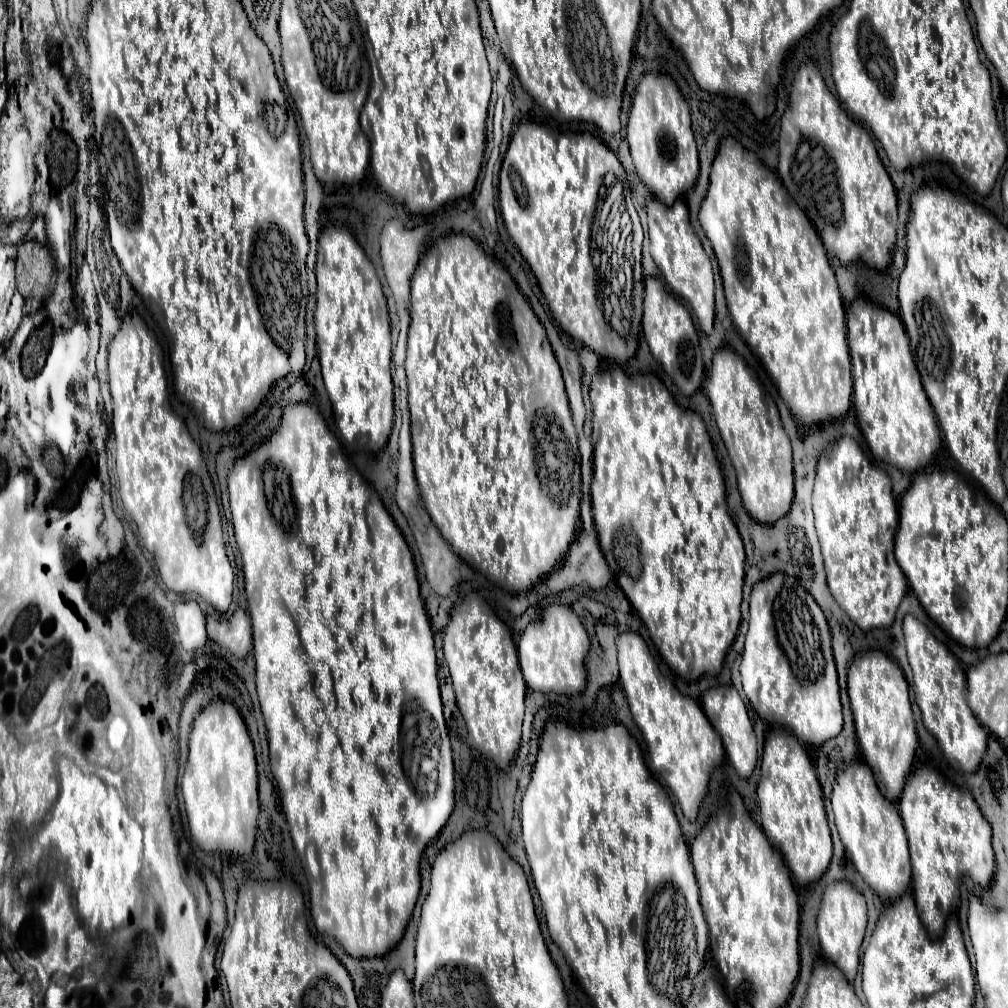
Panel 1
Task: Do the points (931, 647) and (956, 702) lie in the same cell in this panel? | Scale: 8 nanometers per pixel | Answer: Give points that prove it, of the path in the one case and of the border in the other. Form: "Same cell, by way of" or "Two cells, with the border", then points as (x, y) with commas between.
Same cell, by way of (941, 651), (948, 695)

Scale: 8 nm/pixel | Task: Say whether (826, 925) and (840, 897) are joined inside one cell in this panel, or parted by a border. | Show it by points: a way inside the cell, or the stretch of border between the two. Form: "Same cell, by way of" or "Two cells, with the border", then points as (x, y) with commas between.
Same cell, by way of (838, 914)

